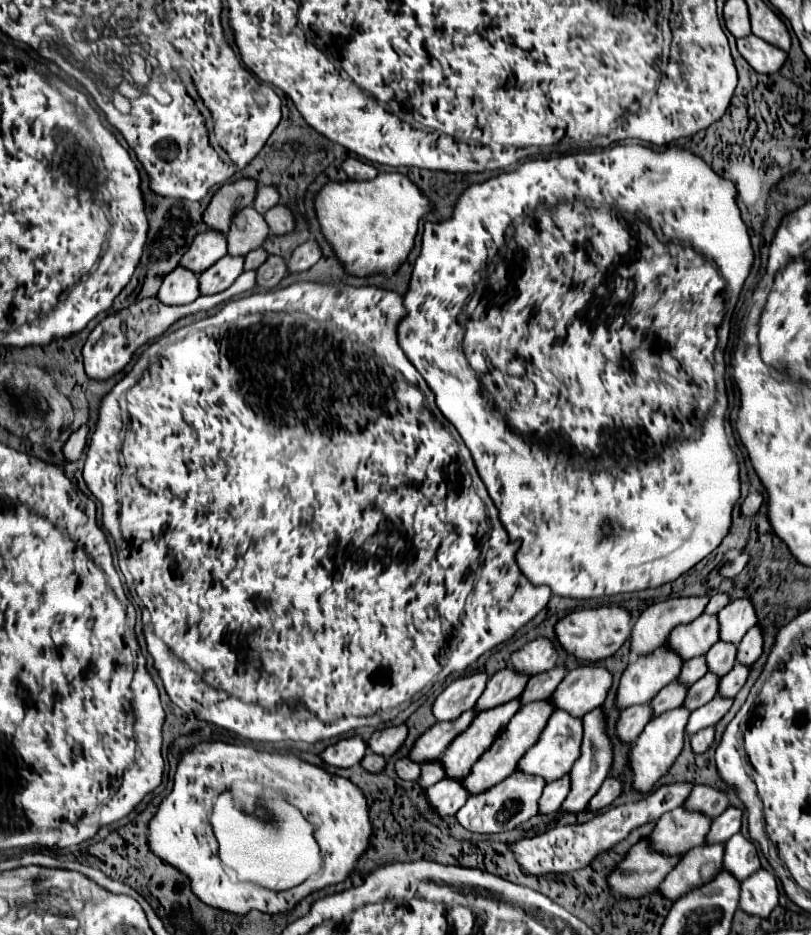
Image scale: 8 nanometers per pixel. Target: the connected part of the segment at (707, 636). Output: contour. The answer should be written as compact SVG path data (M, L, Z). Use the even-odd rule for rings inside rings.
M702 613L698 619L686 625L678 625L668 637L668 645L686 661L690 657L704 655L718 637L718 617Z

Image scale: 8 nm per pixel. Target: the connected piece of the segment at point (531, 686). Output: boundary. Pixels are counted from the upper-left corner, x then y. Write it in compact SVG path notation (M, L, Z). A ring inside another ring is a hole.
M556 665L554 669L546 671L546 673L540 673L538 677L532 677L532 679L528 681L522 697L520 697L522 705L550 697L550 693L558 687L558 681L562 681L562 677L564 677L566 673L568 673L568 671L566 671L564 665Z

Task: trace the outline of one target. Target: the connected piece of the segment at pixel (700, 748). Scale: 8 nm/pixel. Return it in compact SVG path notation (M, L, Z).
M706 727L706 729L698 731L698 733L694 733L692 739L690 739L692 749L694 749L696 753L704 753L704 751L712 745L712 741L714 741L714 733L716 733L714 727Z

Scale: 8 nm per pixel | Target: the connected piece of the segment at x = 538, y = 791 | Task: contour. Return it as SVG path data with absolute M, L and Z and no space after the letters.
M518 769L500 781L498 785L484 789L478 795L470 795L466 805L456 813L456 819L462 827L476 833L502 833L510 831L522 823L526 823L530 817L538 815L538 799L542 797L542 789L546 787L546 781L542 777L526 777L526 773L518 773Z

